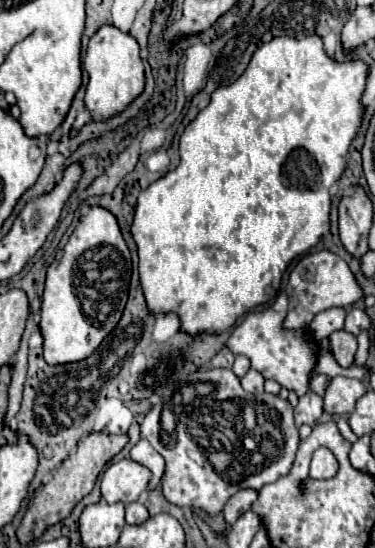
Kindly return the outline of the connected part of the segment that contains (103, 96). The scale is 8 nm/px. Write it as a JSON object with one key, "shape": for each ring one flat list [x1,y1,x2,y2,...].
{"shape":[[100,27,86,49,84,69,88,71,88,87,84,105,92,113,92,121,108,121,122,113,144,91,144,65,140,59,138,43,132,35,122,33,118,27]]}

